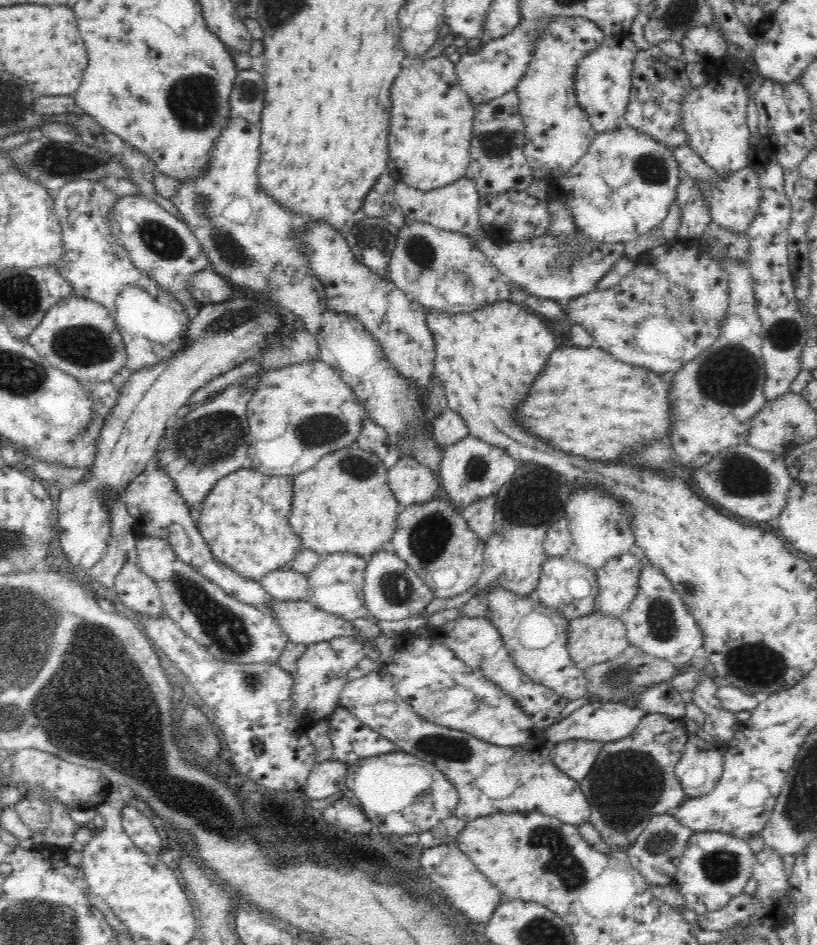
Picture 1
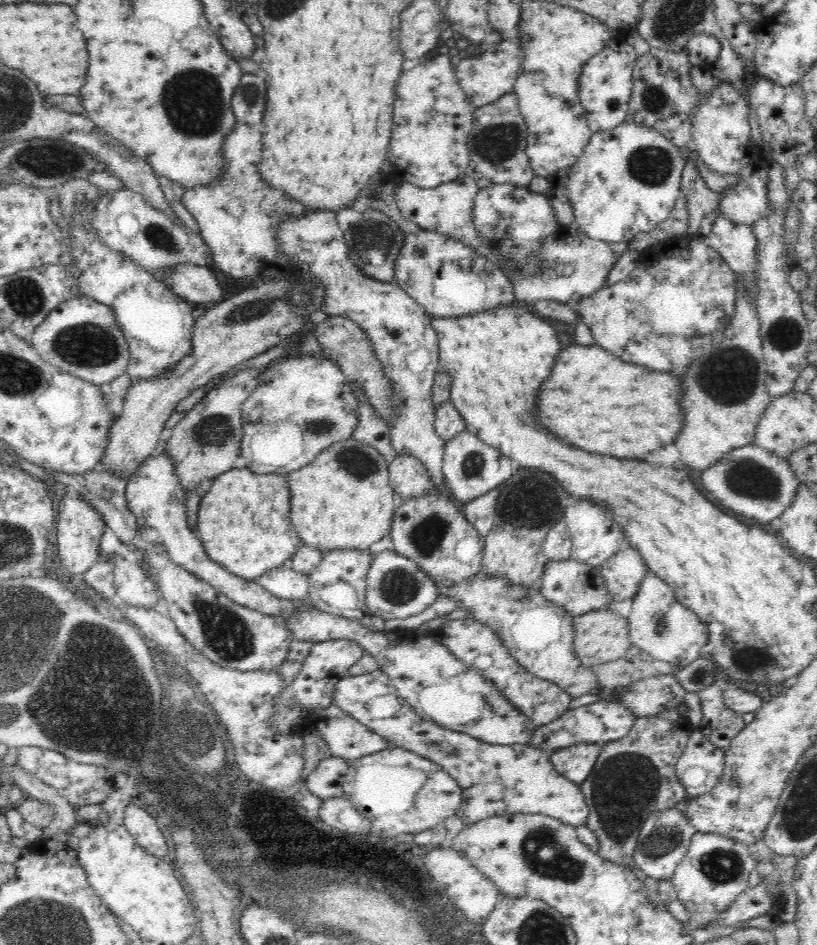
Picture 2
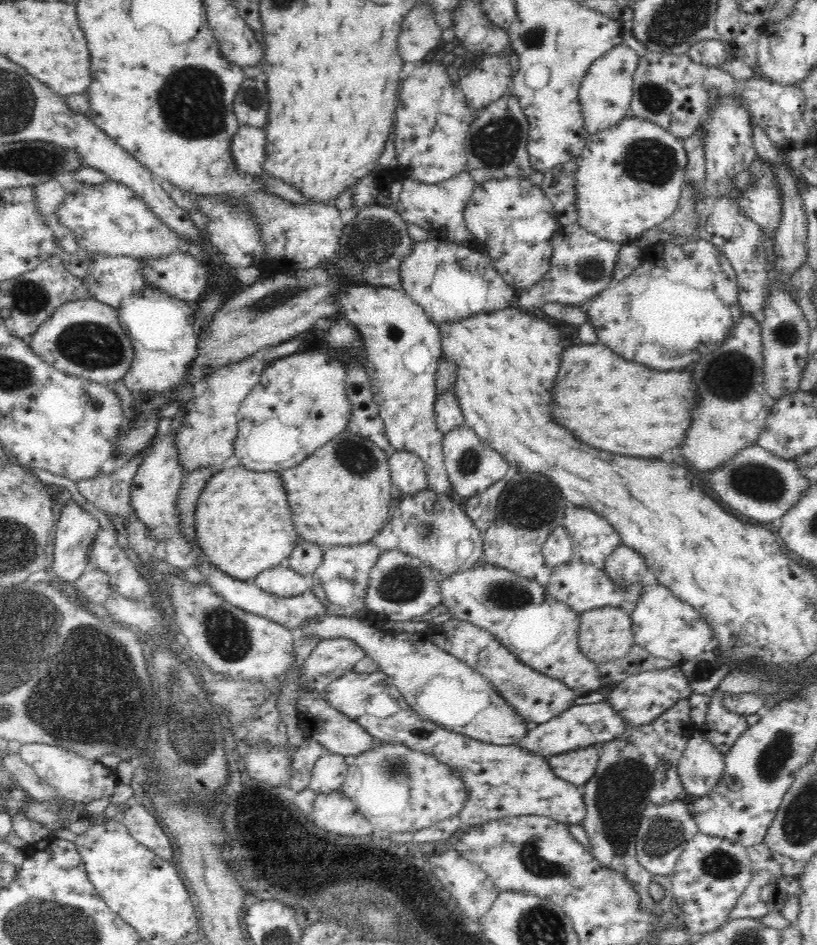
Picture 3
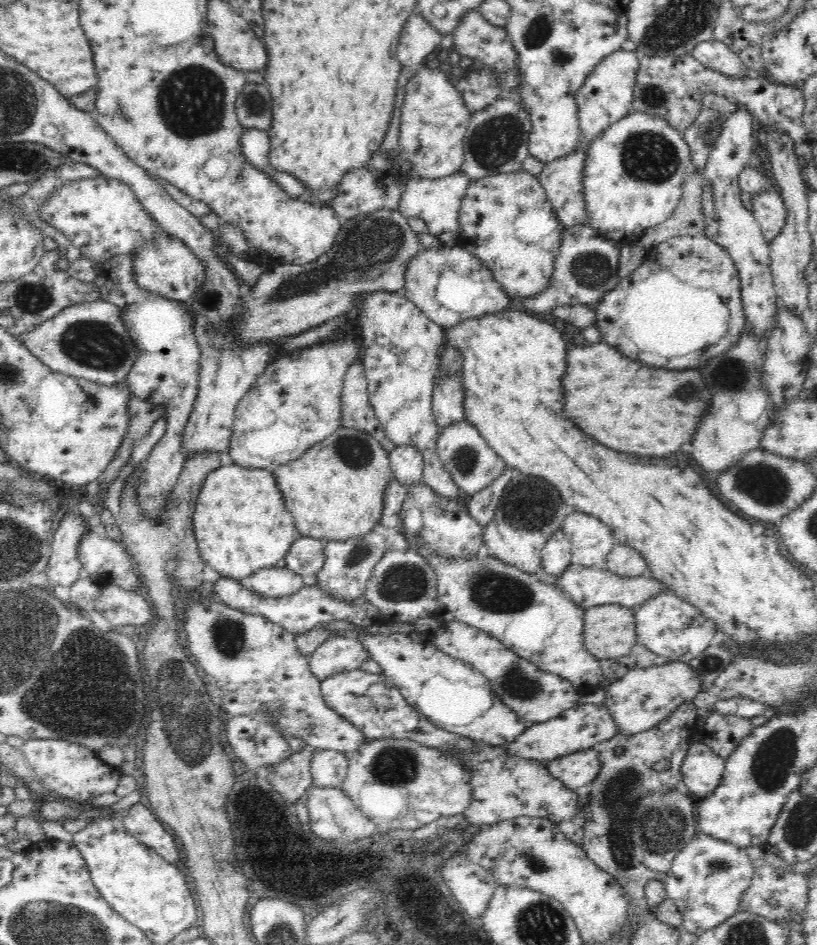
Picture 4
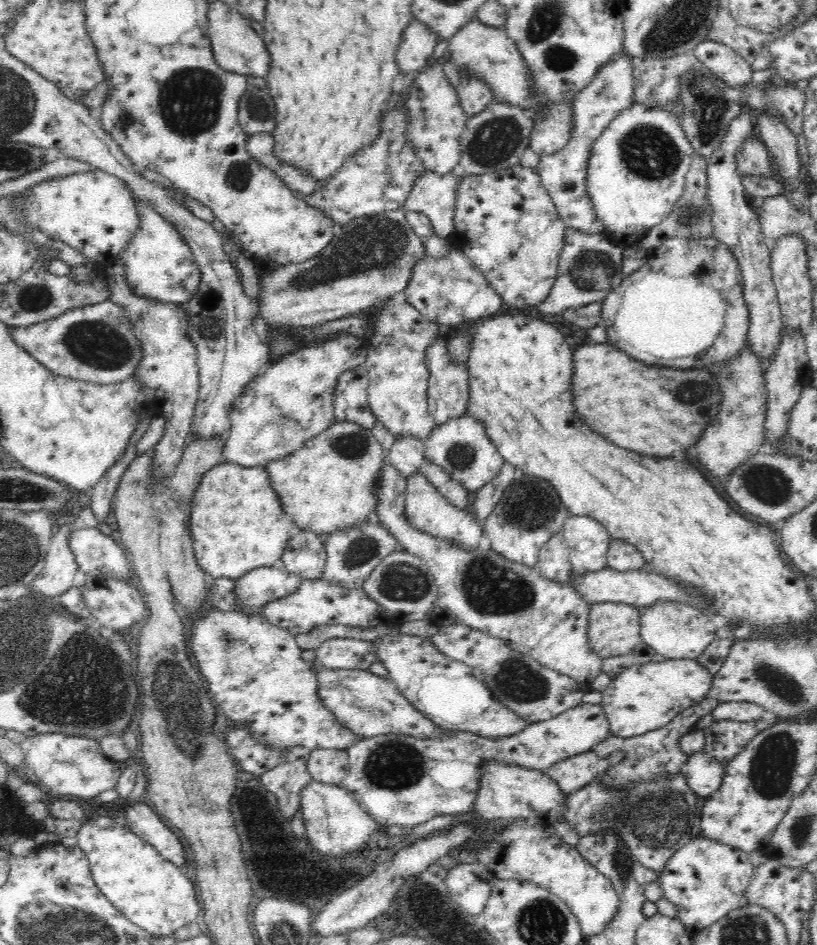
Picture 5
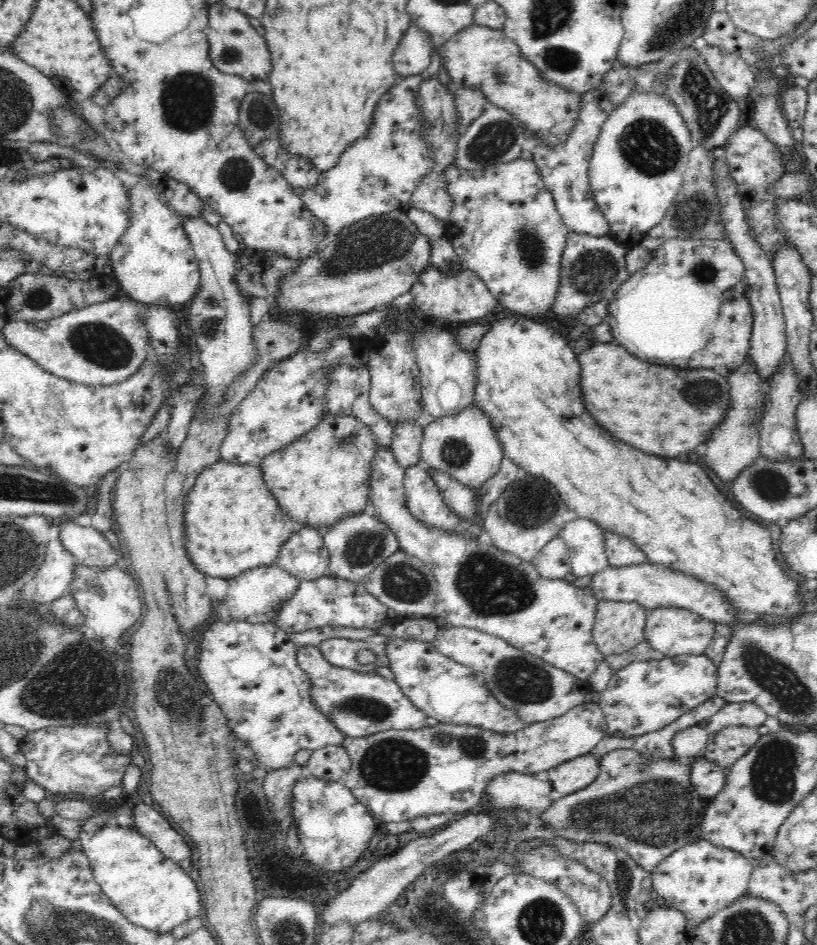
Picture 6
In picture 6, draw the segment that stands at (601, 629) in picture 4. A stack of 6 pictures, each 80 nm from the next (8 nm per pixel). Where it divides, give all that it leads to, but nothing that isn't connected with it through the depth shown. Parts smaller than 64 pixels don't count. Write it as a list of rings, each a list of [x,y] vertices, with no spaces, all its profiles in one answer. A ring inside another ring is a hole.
[[[599,600],[593,643],[605,656],[628,652],[645,640],[646,617],[647,608],[639,602]]]

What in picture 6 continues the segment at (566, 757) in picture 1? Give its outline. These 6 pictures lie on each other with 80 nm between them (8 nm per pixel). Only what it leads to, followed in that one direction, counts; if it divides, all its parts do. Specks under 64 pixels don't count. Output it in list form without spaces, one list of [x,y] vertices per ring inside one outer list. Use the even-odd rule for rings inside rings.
[[[588,753],[548,770],[554,794],[560,799],[582,790],[599,776],[600,766],[600,760]]]

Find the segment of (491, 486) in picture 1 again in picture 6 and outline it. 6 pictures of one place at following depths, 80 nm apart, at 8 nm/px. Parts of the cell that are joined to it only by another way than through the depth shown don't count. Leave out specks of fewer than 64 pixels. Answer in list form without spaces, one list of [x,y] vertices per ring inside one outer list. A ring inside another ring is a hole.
[[[473,404],[461,410],[460,414],[438,418],[424,427],[420,460],[429,464],[433,470],[442,471],[473,490],[477,490],[499,471],[504,457],[491,418]]]

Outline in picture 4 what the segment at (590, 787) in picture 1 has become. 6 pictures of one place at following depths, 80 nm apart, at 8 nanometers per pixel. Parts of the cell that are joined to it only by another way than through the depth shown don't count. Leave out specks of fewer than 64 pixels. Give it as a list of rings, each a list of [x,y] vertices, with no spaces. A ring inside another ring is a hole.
[[[693,701],[685,702],[674,709],[670,716],[660,721],[658,725],[640,734],[618,734],[615,738],[607,740],[595,746],[599,753],[600,772],[590,785],[590,798],[583,808],[583,843],[582,849],[586,851],[592,862],[601,870],[612,874],[616,881],[622,885],[624,892],[630,896],[630,908],[628,908],[628,923],[630,925],[642,924],[644,918],[650,915],[651,907],[647,903],[645,886],[650,880],[658,880],[664,883],[667,876],[664,873],[649,870],[637,858],[632,848],[630,836],[630,814],[637,803],[650,792],[666,794],[668,790],[674,790],[680,786],[683,780],[682,764],[688,754],[689,744],[694,732],[697,731],[697,710]]]

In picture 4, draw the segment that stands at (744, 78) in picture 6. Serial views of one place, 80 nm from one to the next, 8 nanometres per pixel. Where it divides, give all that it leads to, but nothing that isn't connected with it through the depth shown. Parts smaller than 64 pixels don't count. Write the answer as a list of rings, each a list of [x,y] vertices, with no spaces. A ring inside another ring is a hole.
[[[712,39],[697,44],[689,53],[704,66],[710,67],[726,76],[746,77],[747,66],[736,53],[719,40]]]

